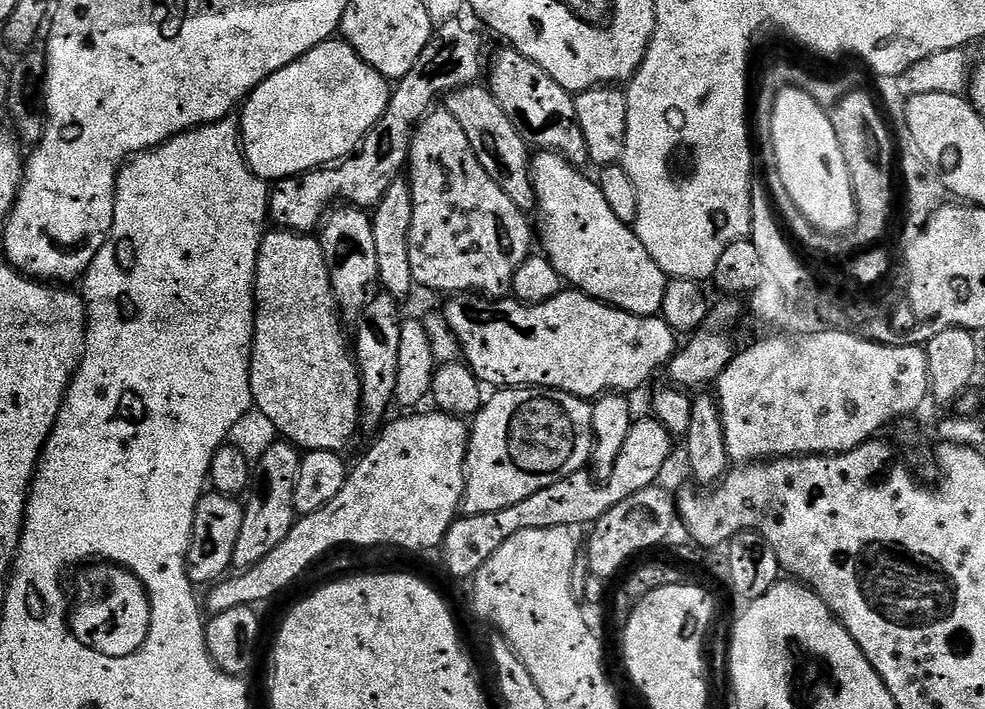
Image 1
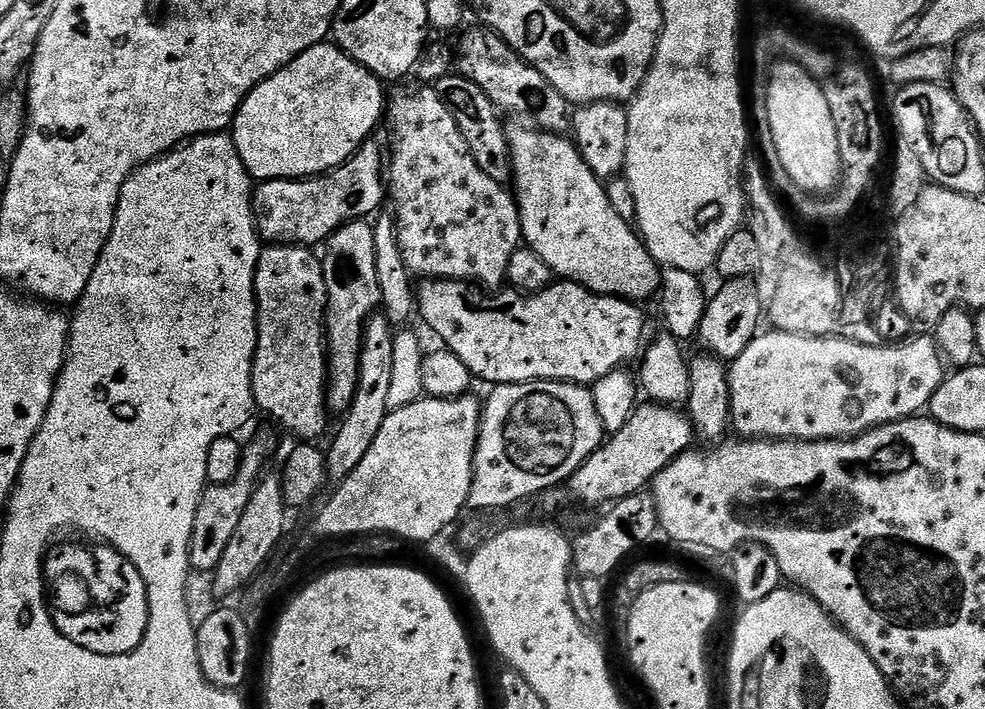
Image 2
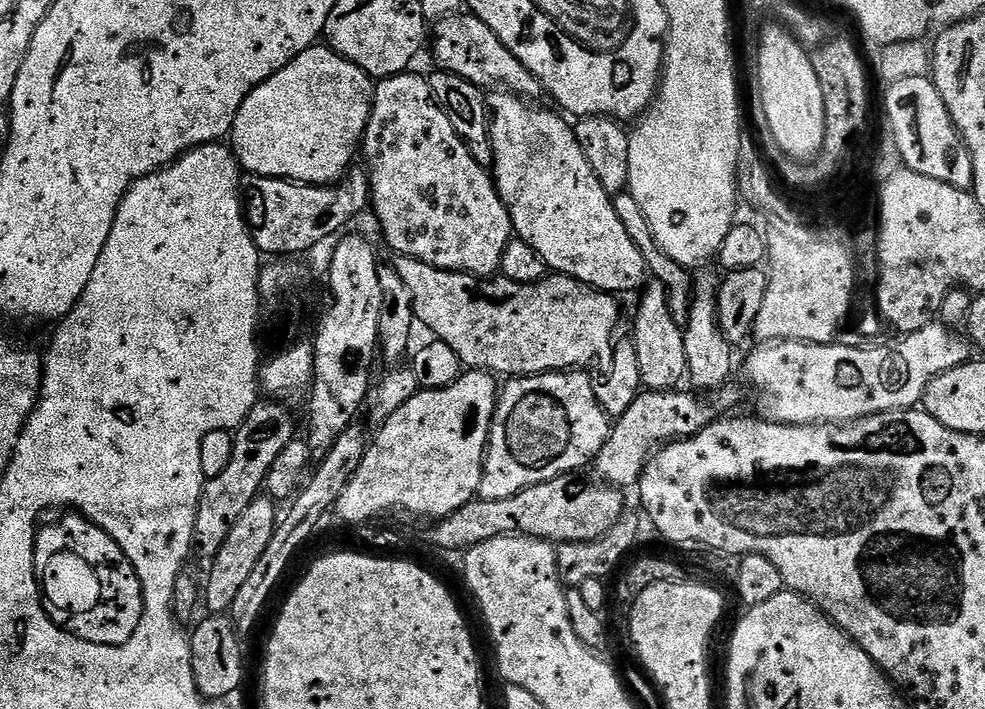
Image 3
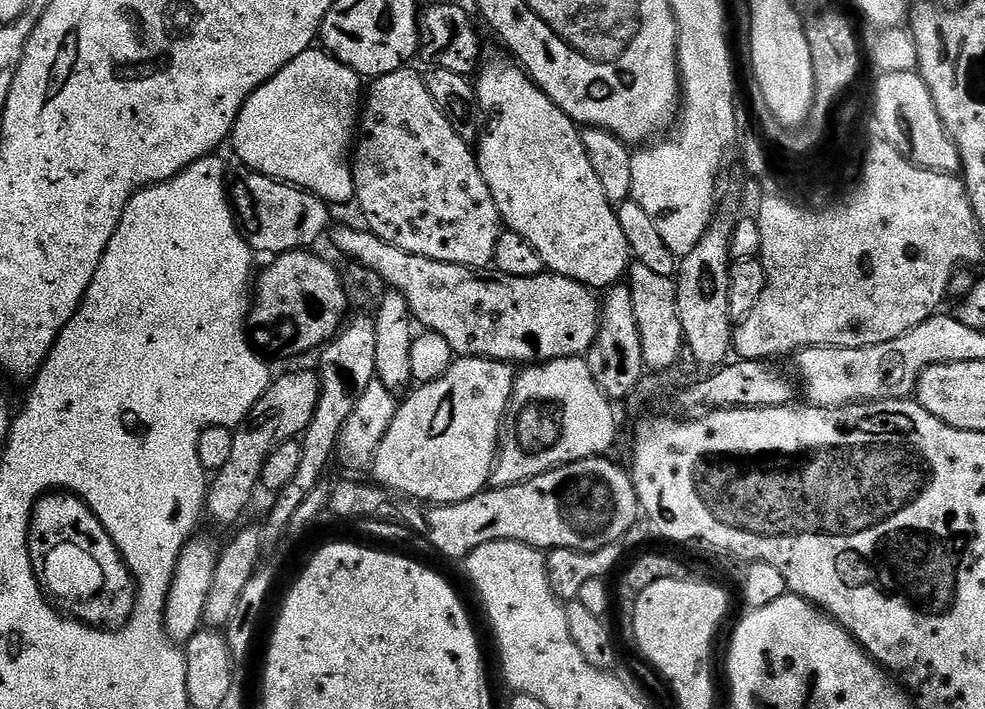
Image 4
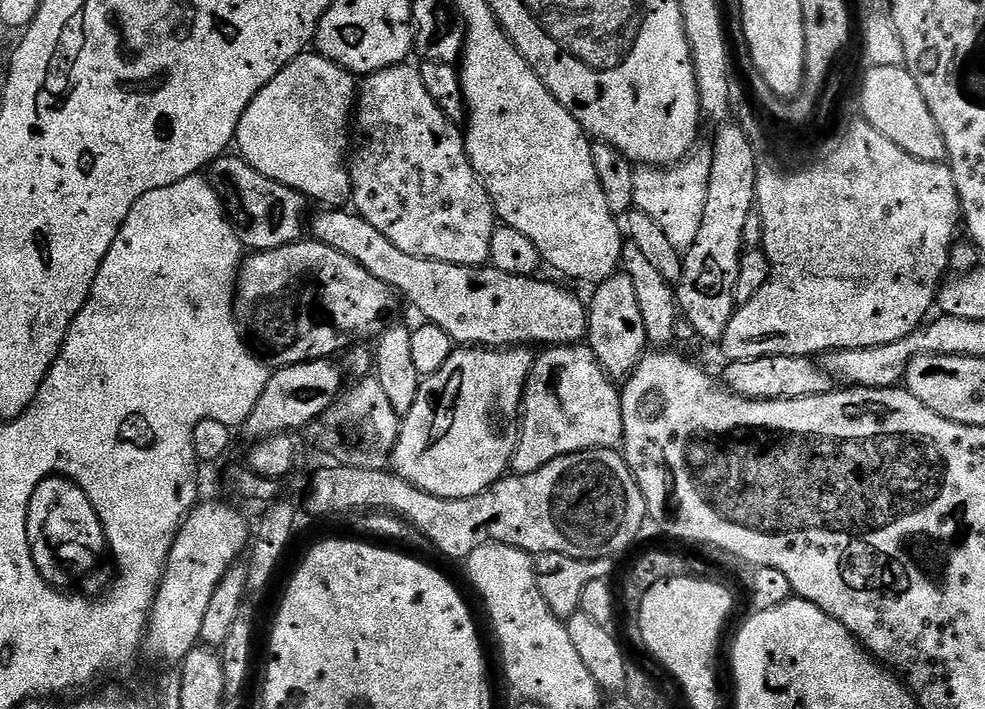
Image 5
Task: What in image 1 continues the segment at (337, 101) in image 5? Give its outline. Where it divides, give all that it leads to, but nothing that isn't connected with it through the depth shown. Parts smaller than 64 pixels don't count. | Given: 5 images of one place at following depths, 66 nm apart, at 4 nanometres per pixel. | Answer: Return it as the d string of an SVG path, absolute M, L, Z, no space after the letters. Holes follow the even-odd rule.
M333 38L314 46L314 50L290 62L290 66L270 74L244 101L238 123L248 169L262 181L275 182L349 159L384 116L389 95L389 81L369 66L347 40Z

